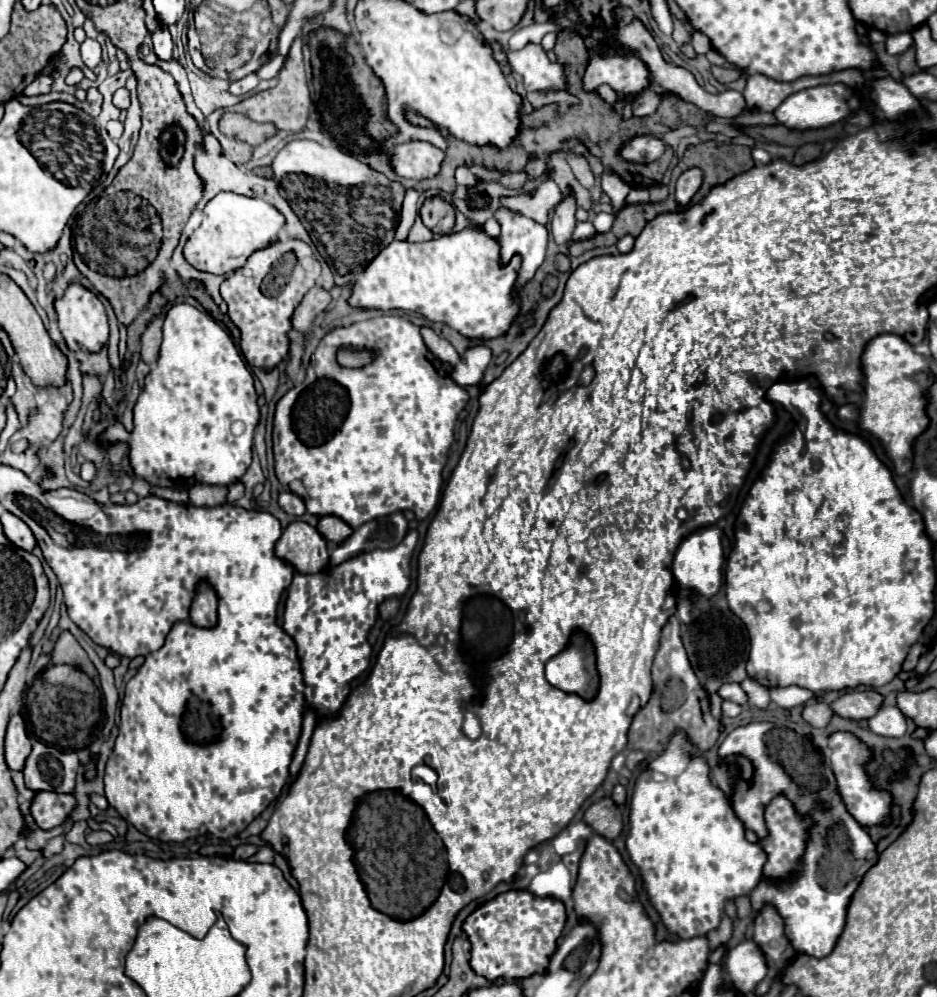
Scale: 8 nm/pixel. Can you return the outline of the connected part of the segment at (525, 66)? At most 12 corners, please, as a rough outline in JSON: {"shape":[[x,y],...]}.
{"shape":[[540,45],[508,51],[526,91],[564,89],[562,65]]}

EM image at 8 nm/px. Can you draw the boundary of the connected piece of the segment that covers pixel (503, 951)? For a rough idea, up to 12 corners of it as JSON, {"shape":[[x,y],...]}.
{"shape":[[506,891],[462,923],[490,981],[542,973],[562,901]]}

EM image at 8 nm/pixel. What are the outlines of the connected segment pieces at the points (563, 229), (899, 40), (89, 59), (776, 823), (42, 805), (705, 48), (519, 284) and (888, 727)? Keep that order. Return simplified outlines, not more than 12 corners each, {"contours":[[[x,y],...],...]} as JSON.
{"contours":[[[570,191],[554,207],[552,235],[568,243],[576,225],[576,195]],[[910,33],[886,39],[886,51],[900,55],[912,45]],[[86,39],[80,47],[88,69],[102,63],[100,43]],[[778,795],[766,807],[764,877],[786,879],[804,853],[810,819]],[[36,793],[32,817],[52,829],[76,805],[74,795]],[[696,31],[692,41],[696,53],[708,53],[712,45],[704,33]],[[496,211],[500,263],[522,257],[514,293],[534,279],[546,253],[546,227]],[[884,705],[870,729],[882,737],[902,737],[906,717],[898,707]]]}

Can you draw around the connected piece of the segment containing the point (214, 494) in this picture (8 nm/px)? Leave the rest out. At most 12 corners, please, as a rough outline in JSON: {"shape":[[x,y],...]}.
{"shape":[[194,485],[194,507],[216,507],[226,503],[228,487]]}

